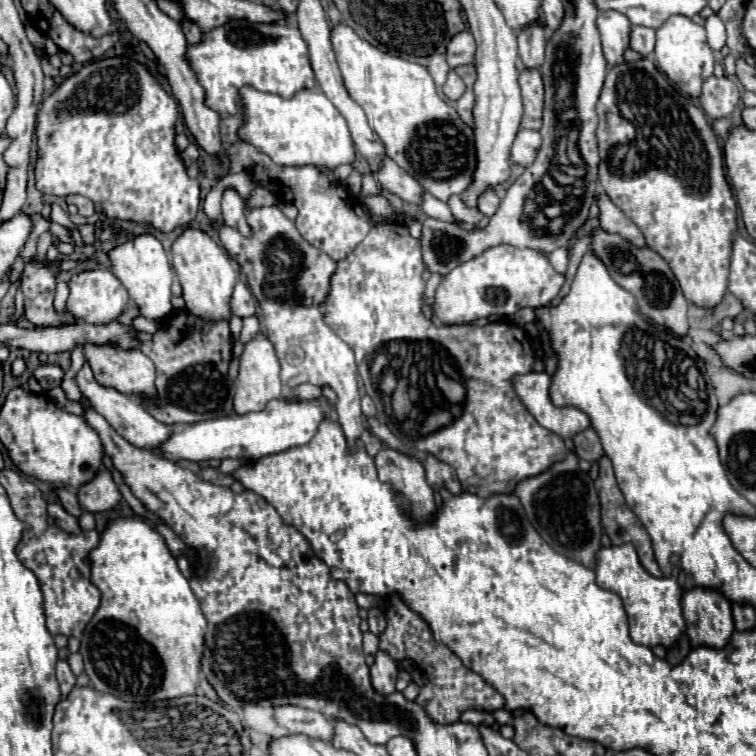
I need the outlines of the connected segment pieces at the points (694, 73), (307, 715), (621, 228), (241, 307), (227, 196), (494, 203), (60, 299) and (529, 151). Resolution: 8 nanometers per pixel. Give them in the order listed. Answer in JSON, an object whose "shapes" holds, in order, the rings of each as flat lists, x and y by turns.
{"shapes":[[[674,15,660,29,656,29,656,37,658,37,654,49,656,67,684,93,688,93,690,97,700,97,702,83,714,71,714,53,706,43,706,29,702,25,692,23,684,15]],[[282,705,274,709,274,717,278,725,286,727,290,733,302,733,312,739,322,739,330,741,334,735,332,721,328,721,322,713,312,711,312,709,302,709,296,705]],[[598,195,596,201,600,207,600,227,606,233,618,233,626,241,630,241,634,247,646,247,646,241,640,229,608,199,608,195]],[[238,283,234,293,232,293,232,309,234,309,234,315,238,317,250,317,256,313,256,299,254,295,250,293,248,285,246,283]],[[226,189,222,195,222,219,224,225,238,229,242,235,250,237,250,225,246,225,246,199,236,189]],[[490,189,490,191,486,191,482,197,480,197,480,203,478,203,478,209,484,213,484,215,488,215,488,217,492,217,494,213,496,213,496,209,498,209,498,205,500,205,500,197]],[[58,283,56,285,56,295,54,295,54,307,58,312,64,313,67,298,68,285,66,283]],[[520,129,518,137,516,137,514,145,512,145,512,161,518,163,518,165,528,167,534,161,540,145,542,145,542,137,540,137,538,131]]]}

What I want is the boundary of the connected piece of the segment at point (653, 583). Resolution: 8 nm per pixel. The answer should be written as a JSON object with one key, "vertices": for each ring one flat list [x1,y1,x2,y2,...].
{"vertices":[[618,545,598,551,596,583,602,589,608,589,624,601,624,609,630,621,630,637,638,645,654,647,662,645,666,649,674,647,678,637,686,631,686,621,682,615,682,587,676,577,654,577,638,561,634,545]]}

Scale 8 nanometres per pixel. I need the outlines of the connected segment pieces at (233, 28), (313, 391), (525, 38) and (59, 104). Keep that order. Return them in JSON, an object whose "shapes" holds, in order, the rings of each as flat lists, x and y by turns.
{"shapes":[[[232,21,224,27,216,27,204,35,198,45,188,47,188,61,198,75,200,85,206,89,206,103,220,115,242,113,238,101,238,89,252,85,258,91,276,93,280,97,294,97,302,89,316,85,314,71,310,67,308,45,302,39,298,27,274,25,274,23,250,23]],[[302,383,302,385,298,385,298,387,292,389,292,395,296,395,298,399,314,399,314,397,320,397,322,393,320,393,320,389,316,385]],[[530,25,518,33,520,61,528,69,538,69,544,61,546,29,542,25]],[[128,57,90,61,80,71,76,71,74,75,64,79,58,85,58,89,40,103,40,111,36,115,36,129,34,129,36,141,38,141,36,167,34,167,36,189,46,193,46,195,56,195,56,197,66,197,66,195,72,195,72,193,84,195,84,197,88,197,94,203,96,213,104,213,108,219,124,219,124,221,134,221,134,223,142,223,142,225,152,225,154,229,162,231,162,233,170,233,176,227,184,227,198,213,200,187,198,187,196,179,190,179,186,175,186,167,184,167,182,157,180,157,180,153,178,153,178,149,174,145,174,137,176,137,174,123,176,123,176,119,178,119,178,103,174,101,172,95,168,95,164,91,164,87,150,75,150,71,144,65,140,65,138,61,128,59]]]}

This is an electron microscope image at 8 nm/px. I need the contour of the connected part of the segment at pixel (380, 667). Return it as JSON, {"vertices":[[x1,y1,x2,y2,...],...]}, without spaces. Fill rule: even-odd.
{"vertices":[[378,651,376,653,376,663,370,667,370,679,372,679,374,689,378,689,378,693,382,693,382,695,394,693,396,691,394,689,396,675,398,675,396,661,388,653]]}

